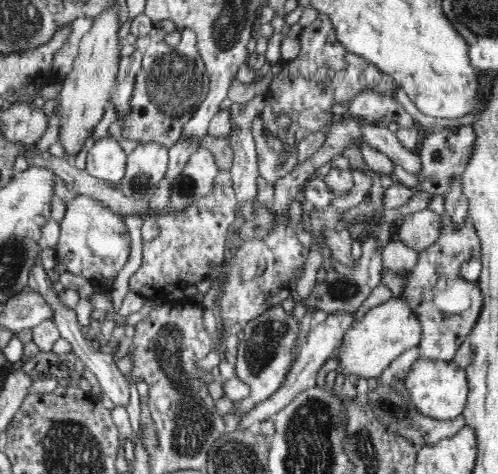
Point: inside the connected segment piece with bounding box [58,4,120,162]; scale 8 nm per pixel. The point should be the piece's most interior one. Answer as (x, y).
(86, 89)

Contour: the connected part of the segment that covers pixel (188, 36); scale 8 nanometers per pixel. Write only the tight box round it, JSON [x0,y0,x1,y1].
[121,20,210,149]

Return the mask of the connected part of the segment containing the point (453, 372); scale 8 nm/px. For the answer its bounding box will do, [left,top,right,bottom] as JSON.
[400,357,470,421]

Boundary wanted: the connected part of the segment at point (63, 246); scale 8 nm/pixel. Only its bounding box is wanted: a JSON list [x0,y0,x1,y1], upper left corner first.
[54,195,131,286]

